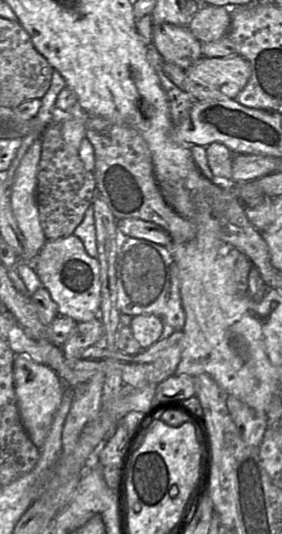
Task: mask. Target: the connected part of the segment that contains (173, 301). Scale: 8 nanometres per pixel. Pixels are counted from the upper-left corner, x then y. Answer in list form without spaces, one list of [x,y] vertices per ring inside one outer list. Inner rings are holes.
[[[122,237],[115,268],[121,325],[130,325],[133,316],[153,314],[160,317],[169,330],[182,331],[185,311],[181,301],[178,269],[169,247],[146,239]]]

